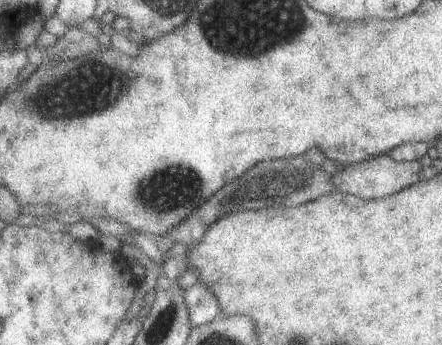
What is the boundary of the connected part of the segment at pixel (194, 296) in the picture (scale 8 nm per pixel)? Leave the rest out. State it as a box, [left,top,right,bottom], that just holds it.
[184,282,223,328]

